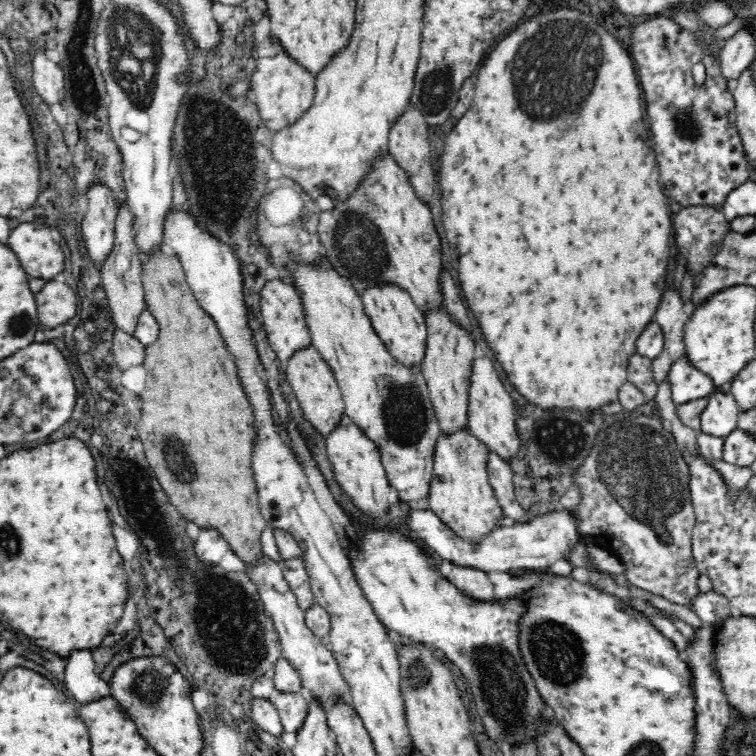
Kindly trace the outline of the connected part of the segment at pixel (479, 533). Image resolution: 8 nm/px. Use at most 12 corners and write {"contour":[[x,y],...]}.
{"contour":[[468,429],[440,434],[427,497],[478,542],[505,518],[490,450]]}

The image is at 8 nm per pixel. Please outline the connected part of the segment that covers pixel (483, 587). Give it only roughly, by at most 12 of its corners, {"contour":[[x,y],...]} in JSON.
{"contour":[[453,565],[446,579],[465,596],[499,601],[486,572]]}

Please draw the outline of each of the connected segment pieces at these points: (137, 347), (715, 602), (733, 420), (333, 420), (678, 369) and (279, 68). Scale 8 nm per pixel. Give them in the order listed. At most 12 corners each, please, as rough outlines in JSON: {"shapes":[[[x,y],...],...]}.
{"shapes":[[[114,330],[113,357],[120,370],[143,364],[147,346]],[[714,590],[698,592],[691,608],[715,628],[731,616],[730,603]],[[714,392],[701,414],[700,431],[726,438],[736,430],[735,398]],[[312,344],[284,369],[306,420],[327,437],[345,414],[332,369]],[[686,354],[666,379],[676,406],[703,399],[715,388]],[[274,36],[250,77],[270,136],[312,107],[316,77]]]}

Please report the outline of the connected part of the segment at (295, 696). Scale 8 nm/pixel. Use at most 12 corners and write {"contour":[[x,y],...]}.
{"contour":[[306,693],[270,698],[285,732],[296,733],[308,716]]}

